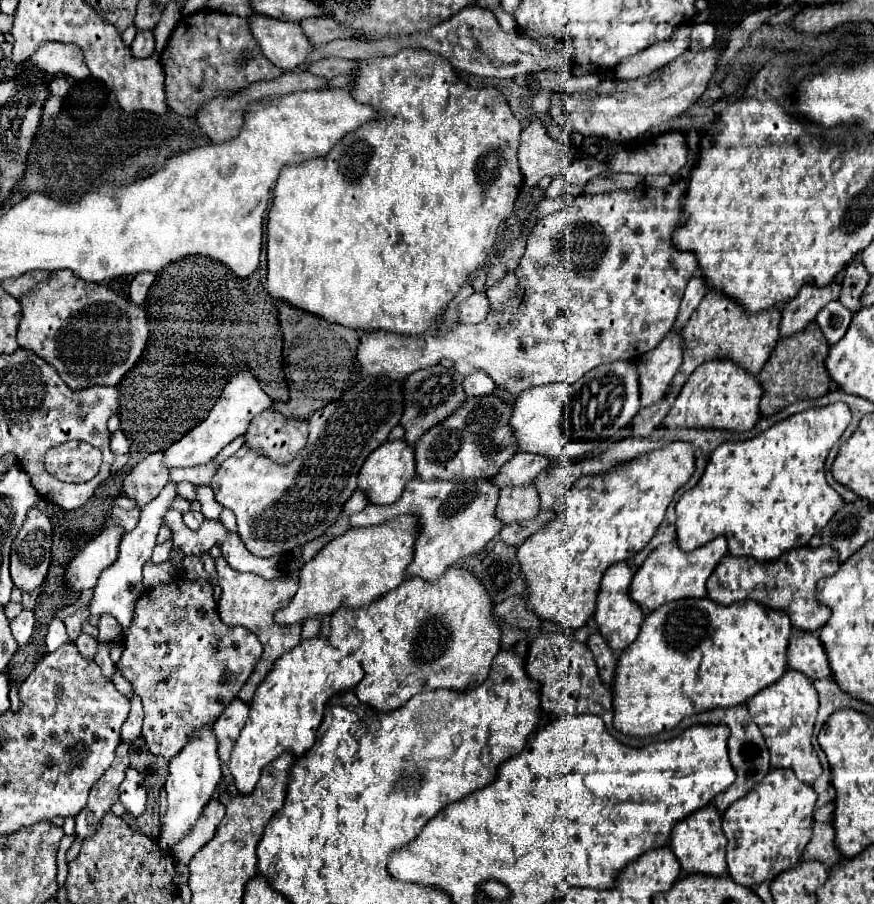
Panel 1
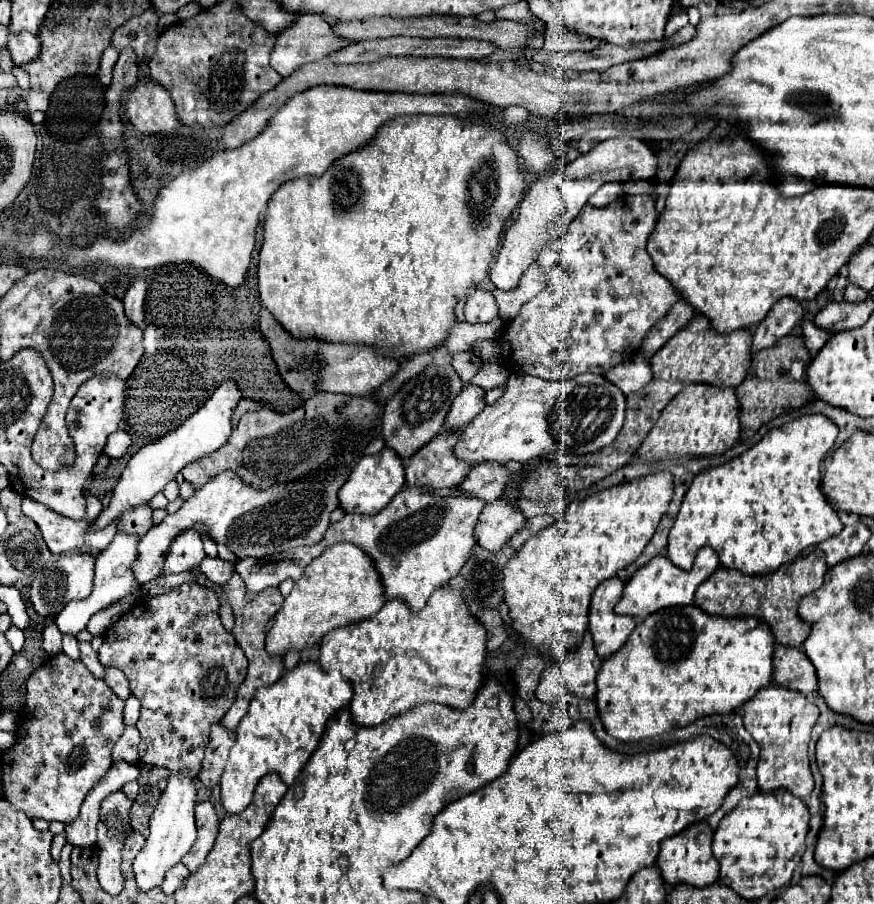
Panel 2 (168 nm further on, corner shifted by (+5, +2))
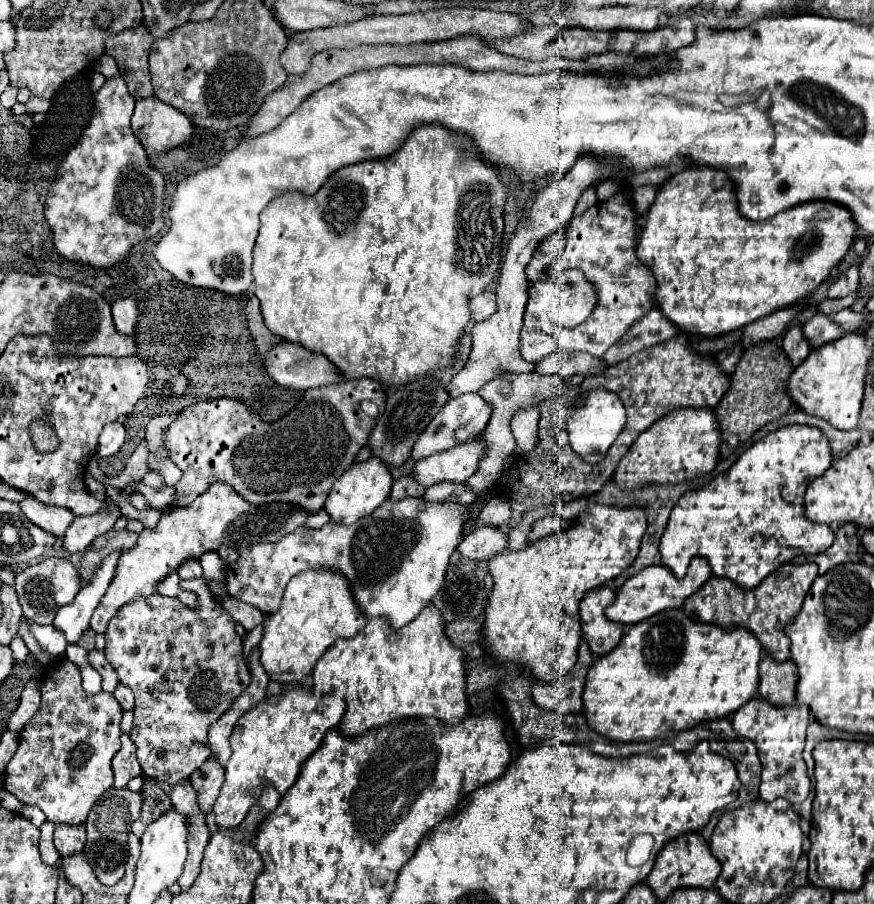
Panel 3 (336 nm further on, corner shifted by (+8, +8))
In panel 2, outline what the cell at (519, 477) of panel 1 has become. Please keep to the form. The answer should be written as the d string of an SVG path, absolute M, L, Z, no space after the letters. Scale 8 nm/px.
M483 462L483 466L473 466L469 470L463 484L459 484L459 490L465 494L473 494L485 502L493 502L505 492L511 478L513 478L513 472L505 464L491 466Z

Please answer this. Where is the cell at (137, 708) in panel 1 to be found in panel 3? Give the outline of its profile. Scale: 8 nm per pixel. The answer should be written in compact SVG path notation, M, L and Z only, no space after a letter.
M122 734L122 748L114 756L112 768L114 768L114 778L116 778L114 786L116 788L126 788L126 784L128 784L130 778L142 774L140 764L136 760L136 746L130 740L130 736L126 736L126 734Z

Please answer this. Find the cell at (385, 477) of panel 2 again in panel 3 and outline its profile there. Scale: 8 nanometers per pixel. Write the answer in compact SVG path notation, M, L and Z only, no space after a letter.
M370 458L362 464L352 464L332 486L324 510L328 512L328 516L332 518L332 522L338 524L354 524L356 520L372 514L390 494L392 488L392 476L388 472L388 468L384 468L384 464L378 458Z

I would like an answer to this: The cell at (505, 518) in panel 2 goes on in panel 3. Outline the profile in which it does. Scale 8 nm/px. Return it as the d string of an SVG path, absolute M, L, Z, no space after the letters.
M482 526L470 532L458 546L458 552L466 560L490 560L500 554L508 544L508 536L500 534L494 526Z

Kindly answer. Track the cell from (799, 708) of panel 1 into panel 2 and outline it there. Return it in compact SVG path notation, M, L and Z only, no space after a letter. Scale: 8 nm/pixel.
M767 686L755 694L743 706L743 724L747 732L757 740L761 748L759 764L757 764L757 780L759 790L771 792L775 788L787 788L799 798L807 798L813 790L813 774L809 768L807 746L809 734L819 718L817 706L803 694L795 694L795 690L783 690L783 686Z

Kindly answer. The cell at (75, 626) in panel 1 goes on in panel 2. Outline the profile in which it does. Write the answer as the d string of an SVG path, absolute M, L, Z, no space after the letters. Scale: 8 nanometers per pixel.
M63 634L63 652L69 658L79 658L79 648L77 648L77 638L73 634Z

